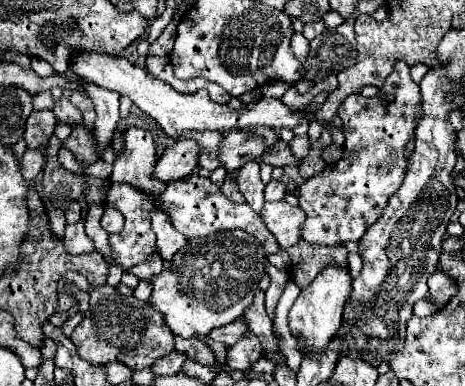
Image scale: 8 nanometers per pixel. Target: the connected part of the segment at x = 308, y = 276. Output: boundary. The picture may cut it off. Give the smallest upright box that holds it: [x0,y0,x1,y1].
[288,241,348,289]

